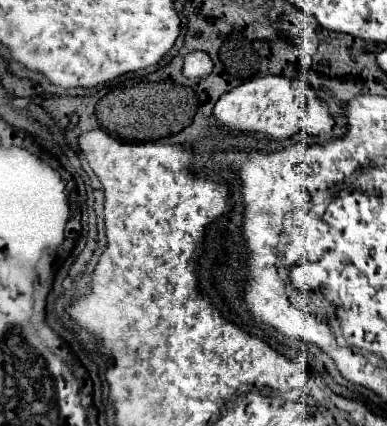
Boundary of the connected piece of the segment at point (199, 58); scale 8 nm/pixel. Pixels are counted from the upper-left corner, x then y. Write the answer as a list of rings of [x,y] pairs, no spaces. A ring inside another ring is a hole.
[[[196,50],[184,56],[184,66],[182,66],[182,74],[190,80],[204,80],[206,76],[210,76],[212,72],[212,60],[206,52]]]

